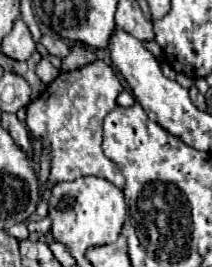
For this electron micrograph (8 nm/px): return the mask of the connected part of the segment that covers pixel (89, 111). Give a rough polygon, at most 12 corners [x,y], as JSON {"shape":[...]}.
{"shape":[[102,60],[58,78],[26,108],[52,146],[50,182],[124,188],[102,152],[122,84]]}

